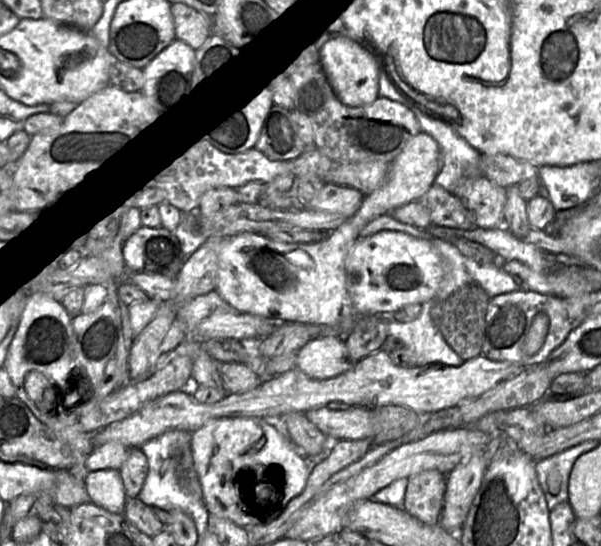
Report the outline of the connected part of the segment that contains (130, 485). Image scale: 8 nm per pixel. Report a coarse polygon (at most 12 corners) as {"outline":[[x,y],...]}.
{"outline":[[141,447],[129,448],[120,469],[128,498],[141,492],[148,461]]}

